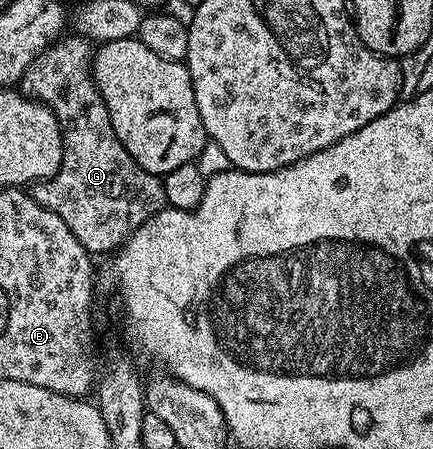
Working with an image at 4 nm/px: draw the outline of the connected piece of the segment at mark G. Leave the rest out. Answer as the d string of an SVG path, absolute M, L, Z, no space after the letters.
M79 36L71 37L47 46L33 60L30 68L26 68L18 83L19 89L29 98L44 103L55 112L60 129L64 131L64 159L58 172L53 178L45 178L43 182L35 183L30 193L32 199L42 204L42 208L50 208L54 216L62 219L62 224L66 224L66 228L74 232L78 244L82 244L82 248L86 248L89 255L111 255L124 245L129 234L137 230L146 219L165 209L164 184L161 175L143 170L134 160L134 156L126 152L122 140L118 140L114 124L110 124L110 112L98 92L96 81L92 78L93 43Z

